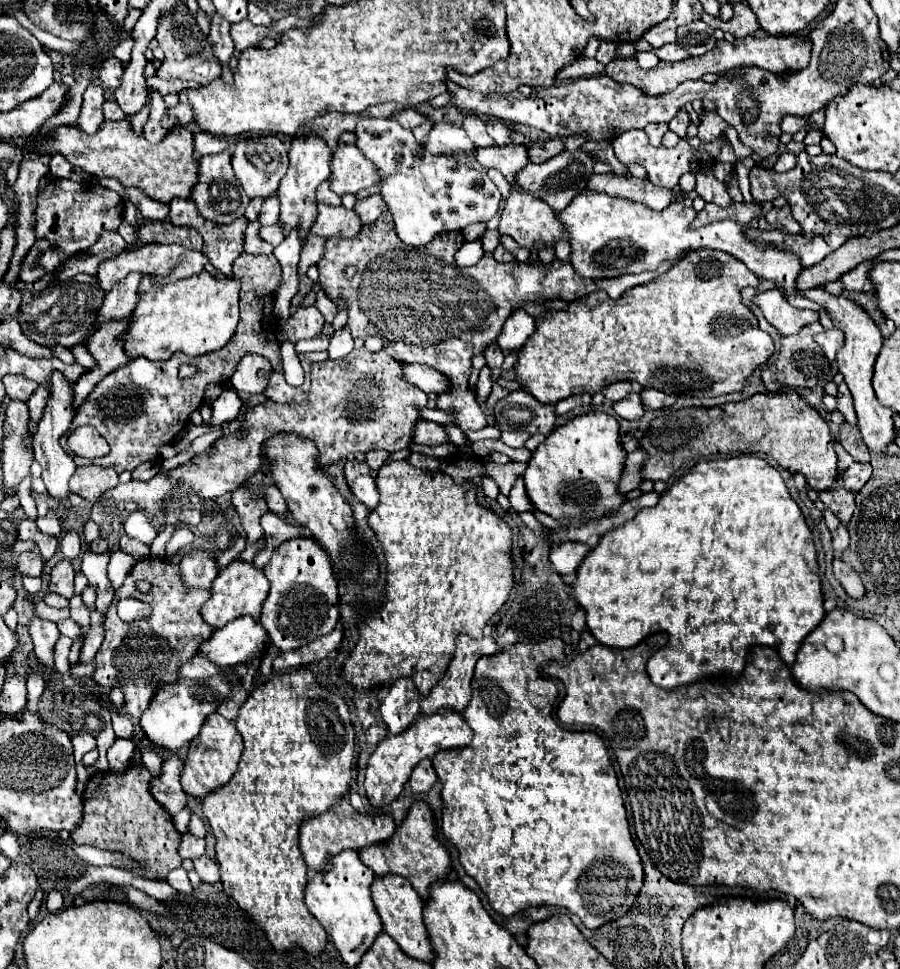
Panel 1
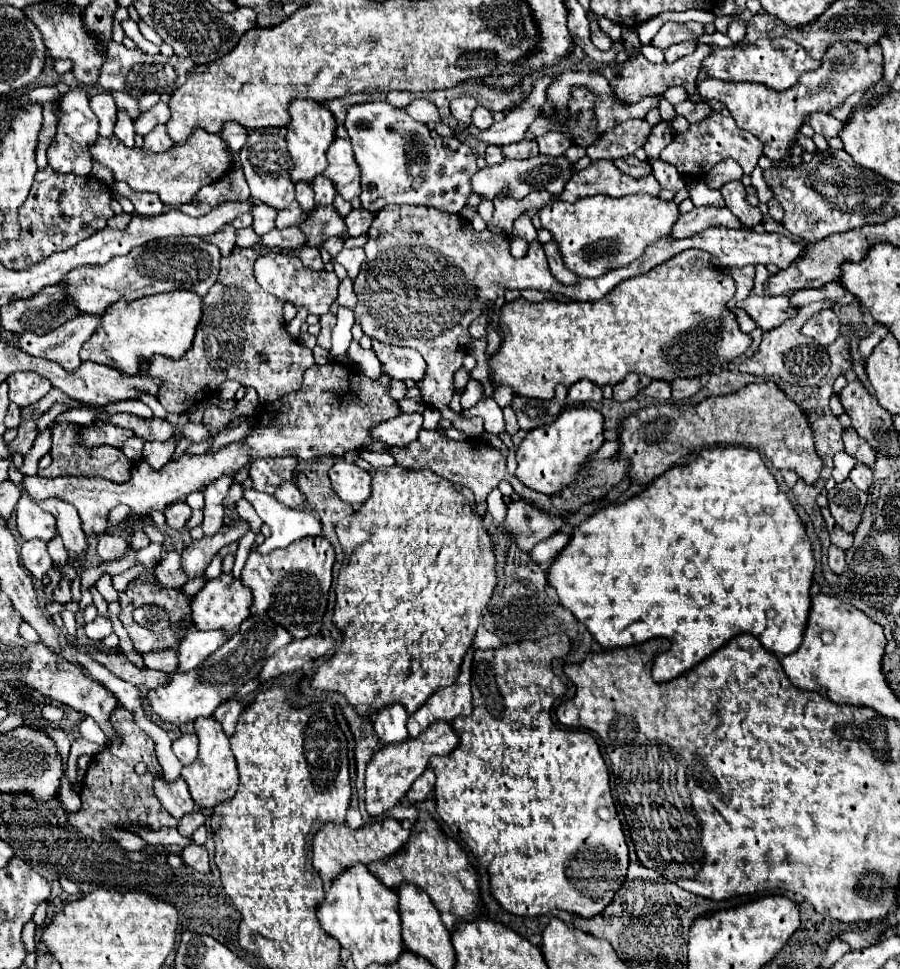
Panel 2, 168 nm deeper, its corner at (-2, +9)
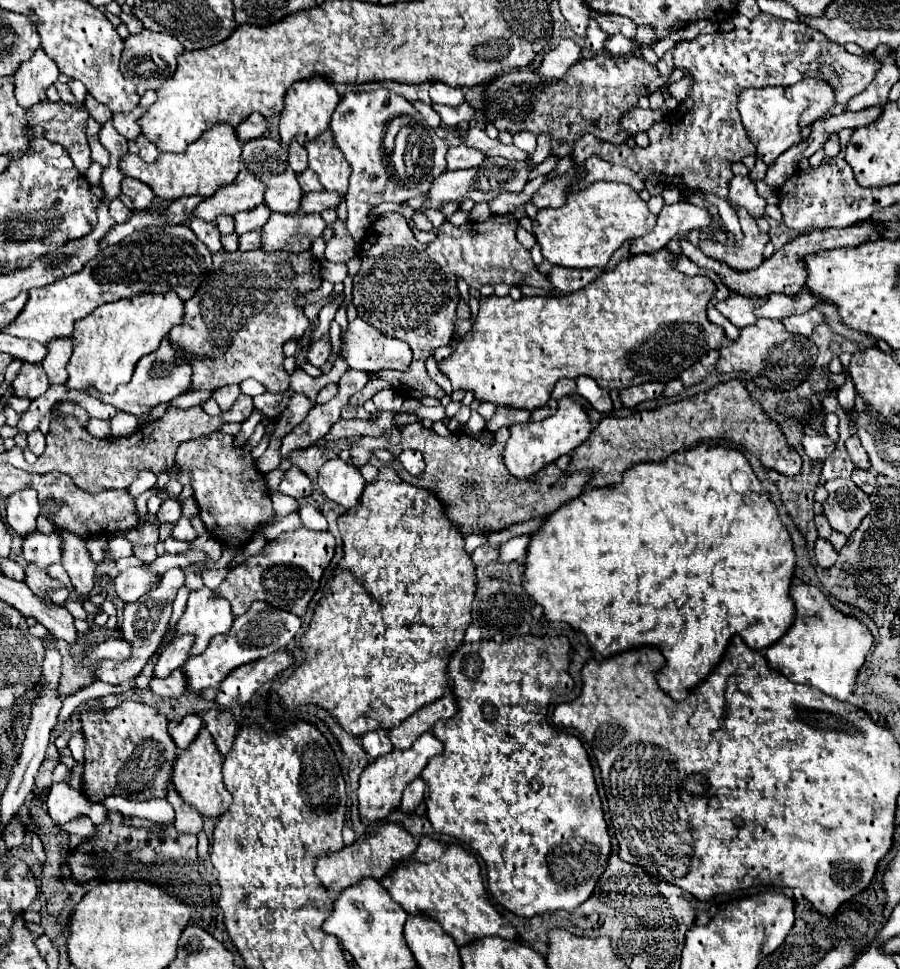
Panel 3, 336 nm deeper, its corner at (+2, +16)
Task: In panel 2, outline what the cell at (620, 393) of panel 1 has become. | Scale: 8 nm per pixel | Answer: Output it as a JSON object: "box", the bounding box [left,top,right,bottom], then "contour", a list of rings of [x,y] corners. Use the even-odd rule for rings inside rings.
{"box":[614,373,652,401],"contour":[[[630,373],[626,375],[626,379],[622,383],[618,383],[614,387],[614,399],[616,401],[628,401],[634,399],[644,387],[648,387],[652,381],[646,375],[638,375],[638,373]]]}

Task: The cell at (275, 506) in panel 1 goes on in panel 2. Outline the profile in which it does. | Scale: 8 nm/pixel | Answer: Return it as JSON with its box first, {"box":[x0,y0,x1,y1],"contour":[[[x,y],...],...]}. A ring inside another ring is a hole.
{"box":[274,481,306,507],"contour":[[[286,481],[286,483],[282,483],[280,487],[278,487],[278,491],[274,493],[274,497],[280,501],[280,503],[284,503],[286,507],[302,507],[304,503],[306,503],[306,497],[304,497],[304,493],[296,487],[296,483],[294,481]]]}

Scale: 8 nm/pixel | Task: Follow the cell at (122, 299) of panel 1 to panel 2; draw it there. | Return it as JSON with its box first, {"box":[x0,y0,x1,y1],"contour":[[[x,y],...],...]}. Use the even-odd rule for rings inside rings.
{"box":[18,319,98,371],"contour":[[[72,319],[42,337],[18,335],[18,339],[22,339],[22,351],[28,355],[54,361],[66,371],[76,371],[82,363],[78,351],[94,335],[94,325],[98,325],[98,319]]]}

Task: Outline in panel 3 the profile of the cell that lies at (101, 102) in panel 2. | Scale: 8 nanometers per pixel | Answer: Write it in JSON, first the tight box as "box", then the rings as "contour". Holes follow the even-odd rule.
{"box":[84,94,112,124],"contour":[[[86,94],[86,100],[84,100],[90,116],[98,122],[98,124],[104,124],[108,118],[112,118],[112,112],[104,106],[104,104],[98,104],[98,100],[94,100],[94,96]]]}

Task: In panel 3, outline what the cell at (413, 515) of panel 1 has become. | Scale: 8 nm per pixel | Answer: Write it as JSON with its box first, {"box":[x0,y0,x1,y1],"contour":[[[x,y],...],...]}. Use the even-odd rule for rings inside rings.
{"box":[278,466,476,736],"contour":[[[384,466],[378,470],[378,476],[366,484],[360,502],[346,510],[338,518],[338,530],[344,542],[344,556],[336,566],[336,576],[332,578],[330,592],[318,602],[312,622],[302,636],[302,646],[306,650],[306,662],[294,670],[294,674],[278,688],[280,700],[284,708],[296,708],[300,704],[318,704],[332,712],[332,716],[338,720],[338,724],[350,732],[352,736],[362,736],[364,732],[376,730],[376,728],[394,728],[402,720],[406,720],[410,714],[414,714],[424,704],[430,704],[444,696],[448,688],[448,660],[456,652],[456,648],[464,642],[464,632],[468,624],[472,622],[472,600],[476,594],[476,568],[474,562],[470,562],[470,554],[464,550],[466,536],[458,532],[458,526],[444,514],[444,504],[426,488],[418,488],[414,484],[408,484],[400,480],[396,470],[390,466]]]}

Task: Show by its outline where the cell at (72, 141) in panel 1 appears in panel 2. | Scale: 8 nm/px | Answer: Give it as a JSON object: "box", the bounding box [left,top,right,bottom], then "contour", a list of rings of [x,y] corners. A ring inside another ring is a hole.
{"box":[90,129,234,209],"contour":[[[194,129],[194,135],[190,135],[186,143],[174,145],[170,151],[162,155],[150,155],[148,151],[144,149],[138,151],[134,147],[128,149],[122,143],[118,143],[114,135],[110,139],[96,139],[90,153],[96,161],[112,169],[112,173],[116,175],[116,181],[128,183],[134,191],[156,193],[160,195],[162,203],[172,209],[178,209],[180,205],[190,203],[200,191],[200,187],[220,181],[226,175],[226,171],[232,169],[232,163],[234,163],[234,155],[228,149],[228,145],[220,139],[220,135],[212,135],[198,129]]]}

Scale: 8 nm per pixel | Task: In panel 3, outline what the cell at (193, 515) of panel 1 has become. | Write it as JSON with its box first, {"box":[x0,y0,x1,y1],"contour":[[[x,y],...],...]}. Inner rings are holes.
{"box":[156,496,182,524],"contour":[[[172,496],[162,498],[160,512],[156,514],[158,522],[170,522],[170,524],[176,524],[180,516],[182,516],[182,506],[180,506],[180,502],[178,502],[176,498],[172,498]]]}

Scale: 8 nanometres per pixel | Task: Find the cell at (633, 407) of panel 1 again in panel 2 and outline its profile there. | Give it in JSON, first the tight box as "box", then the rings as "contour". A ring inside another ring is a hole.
{"box":[644,381,672,401],"contour":[[[654,381],[654,383],[650,383],[650,385],[646,387],[644,397],[658,399],[658,401],[670,401],[670,399],[672,399],[672,387],[670,387],[670,383],[666,383],[666,381]]]}

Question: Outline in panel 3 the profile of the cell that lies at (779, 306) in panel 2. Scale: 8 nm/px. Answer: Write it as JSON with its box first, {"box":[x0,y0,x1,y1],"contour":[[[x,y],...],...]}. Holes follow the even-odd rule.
{"box":[716,294,756,328],"contour":[[[730,294],[728,300],[718,302],[716,308],[738,328],[756,324],[756,314],[754,314],[754,300],[748,296],[738,296],[738,294]]]}

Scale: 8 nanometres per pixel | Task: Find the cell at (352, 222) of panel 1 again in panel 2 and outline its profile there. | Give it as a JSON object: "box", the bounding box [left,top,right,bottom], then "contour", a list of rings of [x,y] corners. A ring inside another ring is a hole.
{"box":[300,205,346,249],"contour":[[[326,205],[316,207],[308,215],[306,223],[300,225],[300,229],[306,235],[306,245],[318,249],[328,237],[340,237],[342,233],[346,233],[346,223],[332,205]]]}

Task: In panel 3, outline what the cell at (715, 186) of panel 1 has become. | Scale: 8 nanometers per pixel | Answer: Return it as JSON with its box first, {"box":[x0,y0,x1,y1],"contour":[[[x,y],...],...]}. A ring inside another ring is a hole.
{"box":[728,176,764,218],"contour":[[[734,176],[730,180],[730,188],[728,188],[728,200],[736,206],[736,208],[746,208],[750,216],[760,218],[764,216],[764,198],[760,198],[756,194],[756,186],[748,176]]]}

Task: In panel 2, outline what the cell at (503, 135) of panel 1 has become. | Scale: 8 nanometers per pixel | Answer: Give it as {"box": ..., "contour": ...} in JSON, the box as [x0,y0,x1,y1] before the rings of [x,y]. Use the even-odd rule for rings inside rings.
{"box":[470,105,494,129],"contour":[[[478,105],[478,107],[476,107],[476,111],[474,111],[474,115],[472,115],[470,125],[472,125],[472,127],[476,127],[476,129],[486,129],[486,127],[490,127],[492,123],[494,123],[492,113],[490,113],[486,107]]]}

